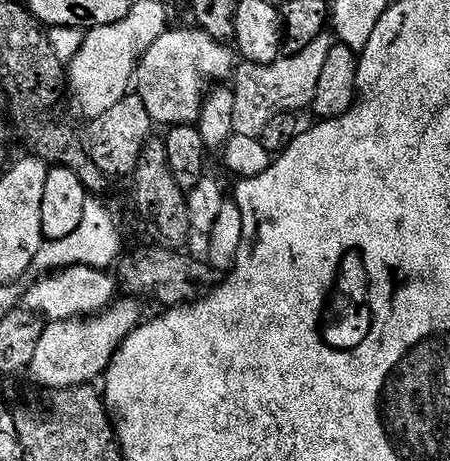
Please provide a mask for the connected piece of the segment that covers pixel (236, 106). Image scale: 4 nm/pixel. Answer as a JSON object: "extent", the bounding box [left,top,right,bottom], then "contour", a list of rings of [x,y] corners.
{"extent":[230,31,333,137],"contour":[[[325,31],[318,39],[314,39],[314,43],[310,43],[310,47],[297,53],[281,55],[277,61],[269,65],[255,65],[249,61],[237,64],[234,72],[236,90],[233,88],[230,93],[233,133],[260,137],[266,123],[270,123],[274,115],[296,113],[301,111],[300,109],[307,110],[318,91],[318,78],[322,75],[333,43],[333,34]]]}

